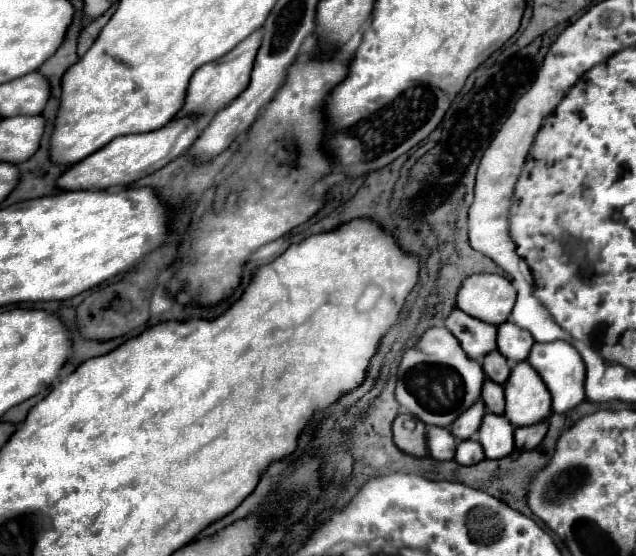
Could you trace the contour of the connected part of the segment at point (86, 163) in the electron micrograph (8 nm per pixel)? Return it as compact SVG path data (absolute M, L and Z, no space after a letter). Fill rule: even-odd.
M179 118L179 120L171 120L167 126L159 128L157 132L147 132L141 136L121 136L109 142L109 146L97 150L95 154L67 168L57 178L57 186L61 190L105 190L109 186L131 184L147 174L157 172L159 168L181 156L195 142L201 128L203 128L203 120L199 118Z

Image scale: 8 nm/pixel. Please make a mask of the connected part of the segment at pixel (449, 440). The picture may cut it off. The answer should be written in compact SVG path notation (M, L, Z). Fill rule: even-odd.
M427 428L427 450L435 460L451 460L453 452L457 448L455 436L449 432L449 428Z

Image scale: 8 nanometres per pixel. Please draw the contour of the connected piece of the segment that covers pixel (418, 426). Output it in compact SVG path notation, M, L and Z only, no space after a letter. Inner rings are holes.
M399 414L393 422L393 440L399 450L411 454L411 456L427 456L425 450L425 424L421 420L415 422L415 430L407 430L403 426L405 420L417 420L411 414Z

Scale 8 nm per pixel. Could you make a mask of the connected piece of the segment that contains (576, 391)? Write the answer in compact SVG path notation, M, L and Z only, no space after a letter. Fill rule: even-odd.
M555 340L555 342L535 342L531 352L529 352L529 364L539 372L539 376L545 380L545 386L551 392L551 410L557 414L563 414L571 408L575 408L579 402L585 400L585 364L579 356L579 352L565 340Z

